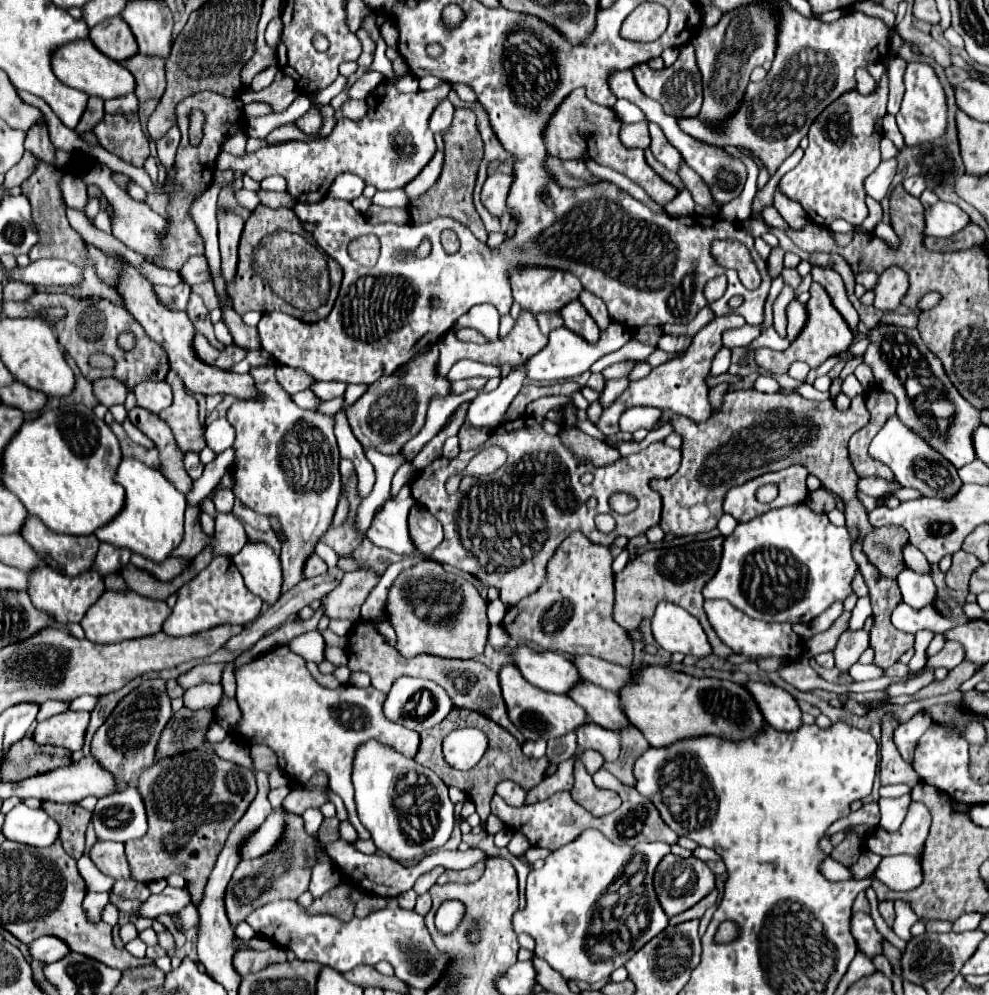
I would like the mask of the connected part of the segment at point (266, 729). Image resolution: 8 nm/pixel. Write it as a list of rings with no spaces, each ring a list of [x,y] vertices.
[[[280,645],[240,667],[236,671],[236,685],[236,701],[242,711],[240,735],[244,741],[250,745],[268,745],[278,756],[280,769],[298,783],[308,783],[314,773],[324,771],[328,775],[330,789],[342,797],[348,819],[358,837],[368,839],[368,831],[360,823],[354,805],[352,763],[356,749],[366,741],[376,739],[378,743],[400,751],[404,757],[414,759],[420,747],[420,733],[392,723],[382,711],[386,695],[374,687],[358,689],[340,685],[338,689],[326,689],[318,685],[306,669],[306,661],[288,645]]]

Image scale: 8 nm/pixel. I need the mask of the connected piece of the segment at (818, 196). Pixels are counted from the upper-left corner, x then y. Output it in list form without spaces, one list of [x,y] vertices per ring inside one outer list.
[[[886,73],[876,93],[864,97],[858,91],[852,91],[838,97],[836,103],[828,105],[828,109],[824,109],[810,125],[810,145],[806,147],[802,161],[780,179],[780,189],[790,199],[798,201],[816,225],[828,227],[834,219],[846,219],[852,225],[860,225],[868,217],[868,207],[864,203],[864,179],[882,161],[878,145],[882,139],[886,97]]]

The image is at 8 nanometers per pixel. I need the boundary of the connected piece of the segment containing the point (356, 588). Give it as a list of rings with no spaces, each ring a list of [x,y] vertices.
[[[350,571],[344,573],[340,585],[322,597],[324,615],[328,619],[348,619],[356,623],[360,619],[360,607],[368,593],[374,589],[378,575],[374,571]]]

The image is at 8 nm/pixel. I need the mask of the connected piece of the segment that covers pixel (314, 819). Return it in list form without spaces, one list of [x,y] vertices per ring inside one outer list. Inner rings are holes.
[[[308,809],[304,815],[302,815],[302,819],[304,819],[304,831],[314,839],[314,841],[318,841],[316,839],[316,833],[318,833],[318,827],[320,827],[320,823],[322,823],[322,813],[318,811],[318,809]]]

